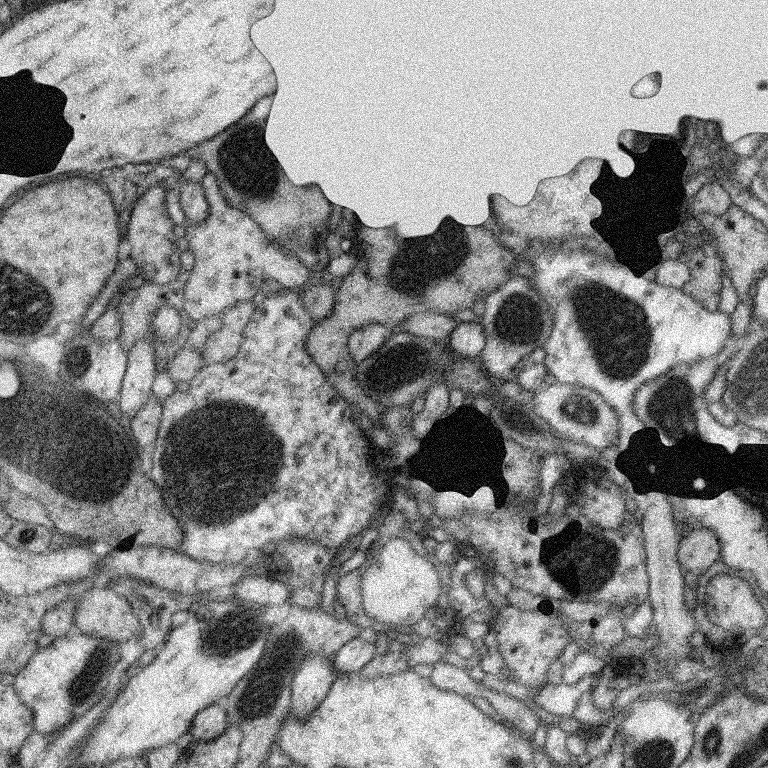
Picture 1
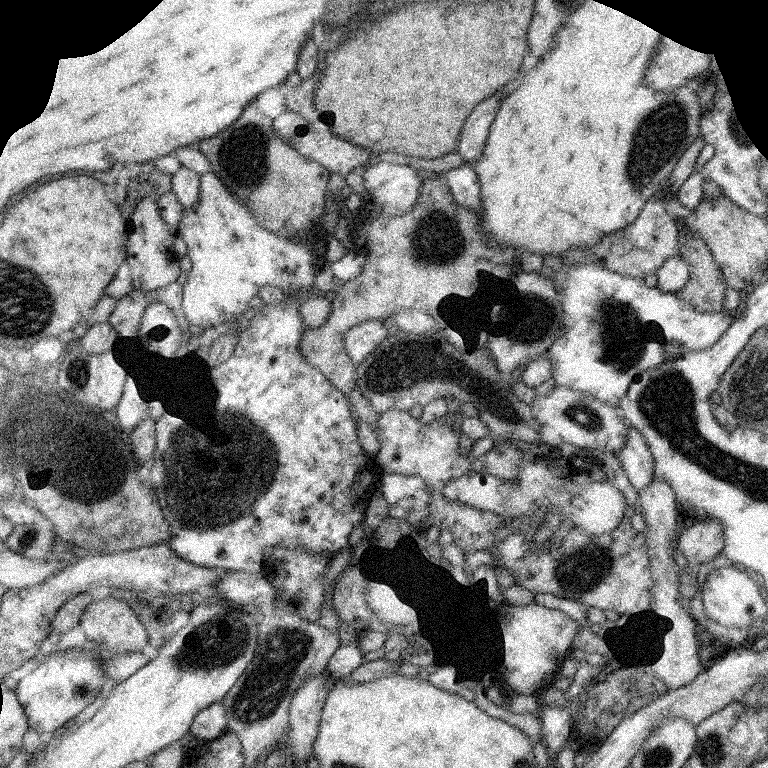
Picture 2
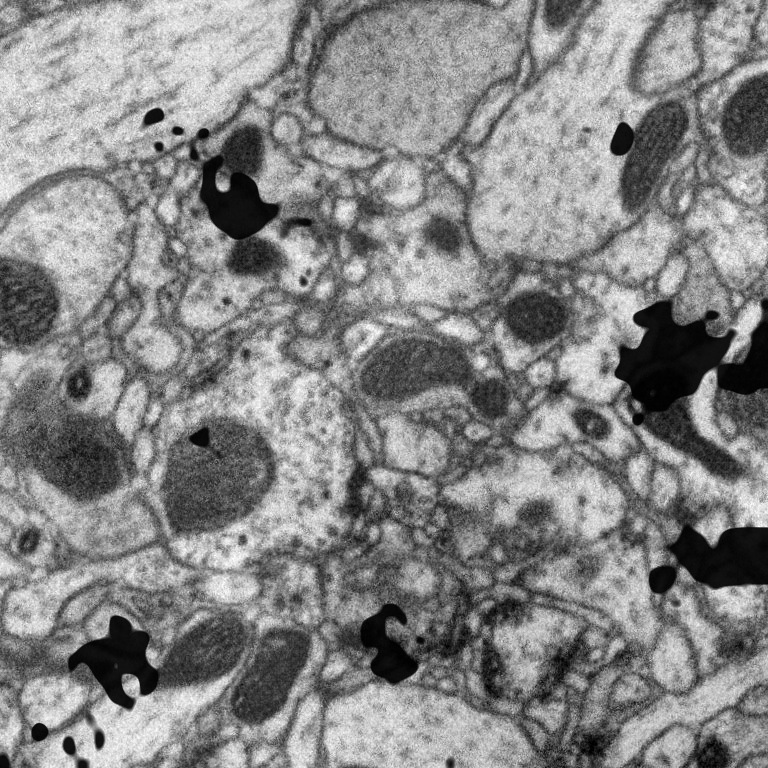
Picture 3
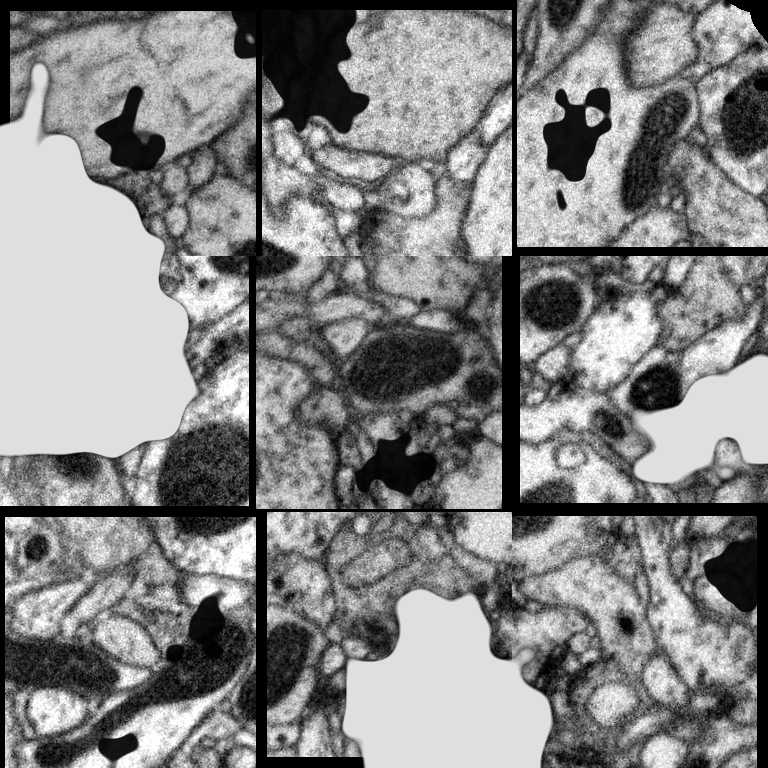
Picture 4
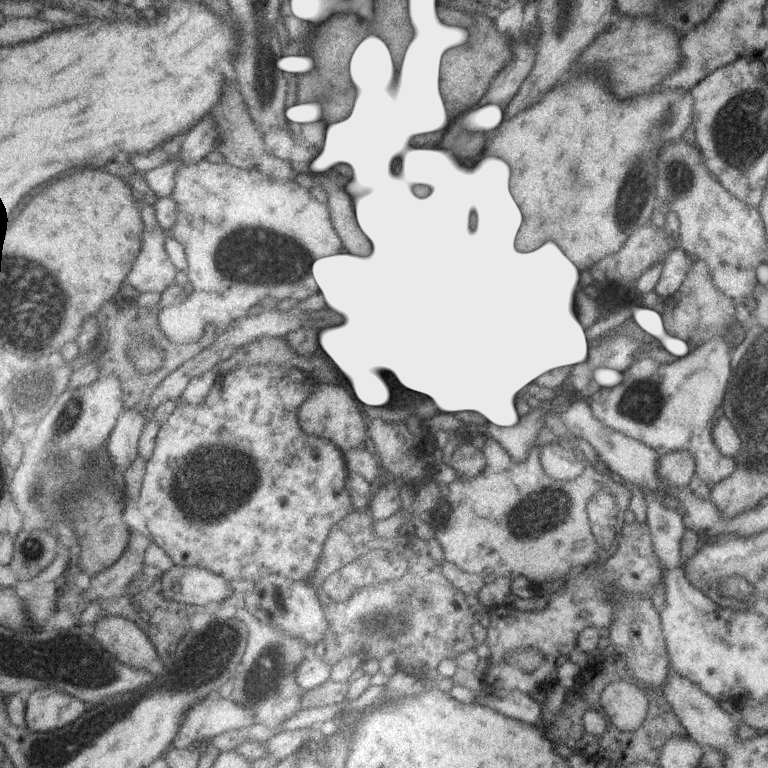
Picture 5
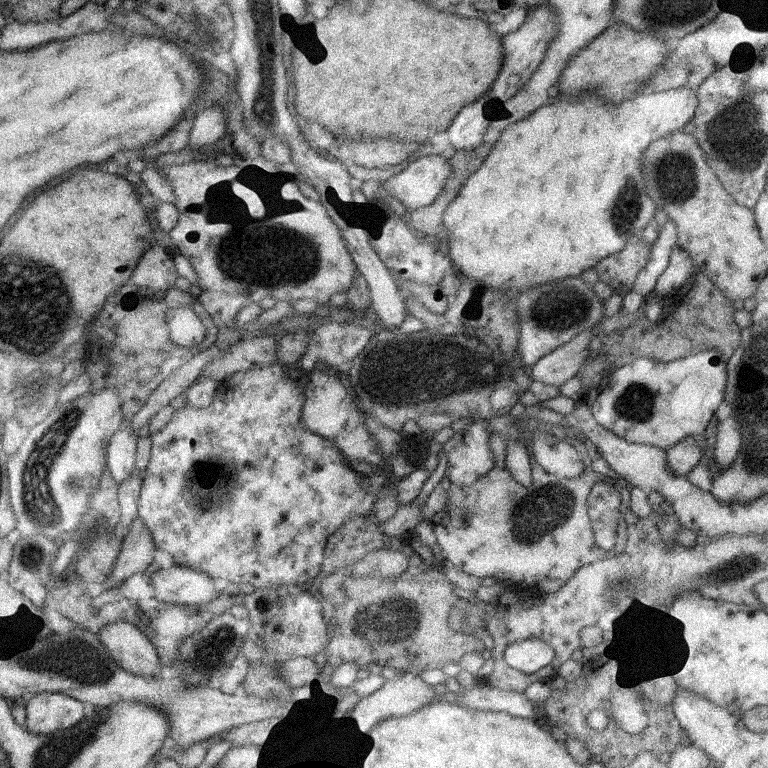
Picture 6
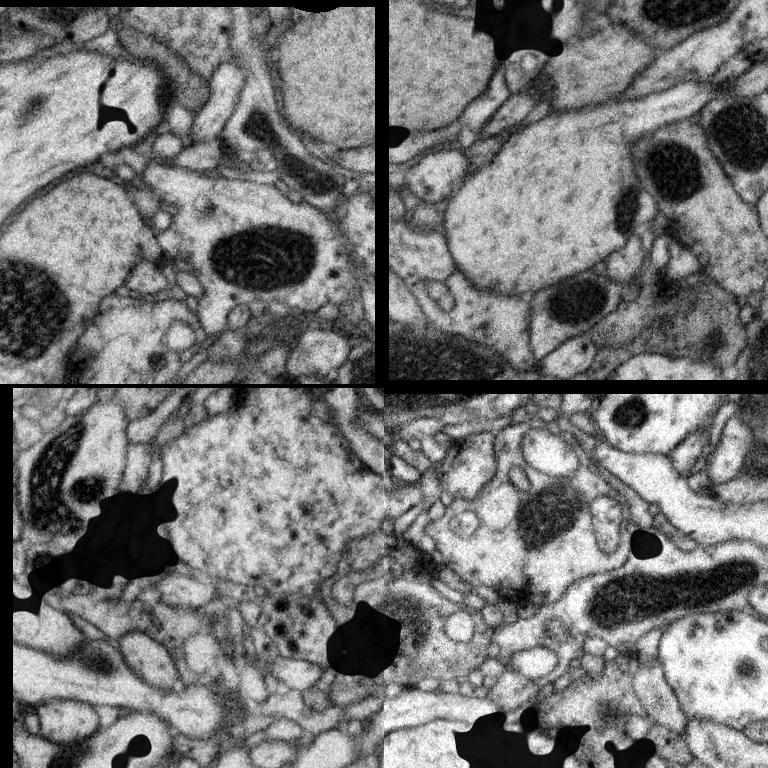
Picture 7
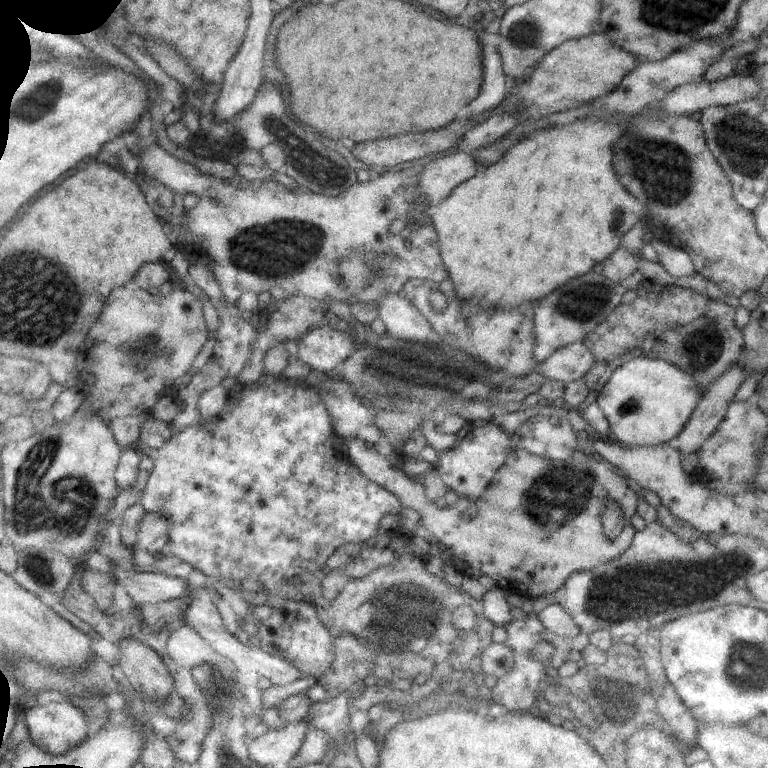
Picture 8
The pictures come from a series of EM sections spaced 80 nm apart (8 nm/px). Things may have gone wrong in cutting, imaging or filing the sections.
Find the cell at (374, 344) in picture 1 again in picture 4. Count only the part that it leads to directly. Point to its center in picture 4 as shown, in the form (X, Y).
(345, 337)

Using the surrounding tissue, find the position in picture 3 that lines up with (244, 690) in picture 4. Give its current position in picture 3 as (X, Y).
(240, 685)

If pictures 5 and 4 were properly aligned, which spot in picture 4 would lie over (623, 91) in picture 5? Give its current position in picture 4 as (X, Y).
(627, 81)

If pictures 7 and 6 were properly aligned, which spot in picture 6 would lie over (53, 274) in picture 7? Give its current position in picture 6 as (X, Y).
(62, 268)

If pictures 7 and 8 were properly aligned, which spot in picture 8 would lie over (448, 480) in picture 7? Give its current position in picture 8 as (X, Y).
(449, 471)

